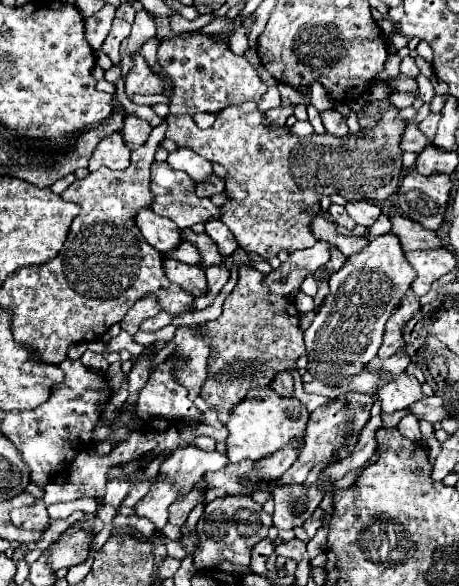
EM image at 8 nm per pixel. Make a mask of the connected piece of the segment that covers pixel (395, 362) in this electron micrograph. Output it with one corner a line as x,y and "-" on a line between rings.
401,352
401,354
397,354
397,356
387,358
387,360
373,358
365,368
367,368
367,370
385,370
385,372
395,372
395,374
399,374
399,372
403,372
403,370
409,366
409,362
411,362
409,354
407,354
407,352

